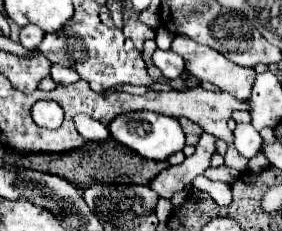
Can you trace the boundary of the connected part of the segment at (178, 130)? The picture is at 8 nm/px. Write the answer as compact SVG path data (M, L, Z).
M146 110L126 112L126 114L116 116L110 122L110 132L120 144L128 146L130 150L136 150L138 154L150 160L166 160L170 154L180 152L184 148L184 132L178 118L166 116L166 114L156 114L156 112L146 112Z

